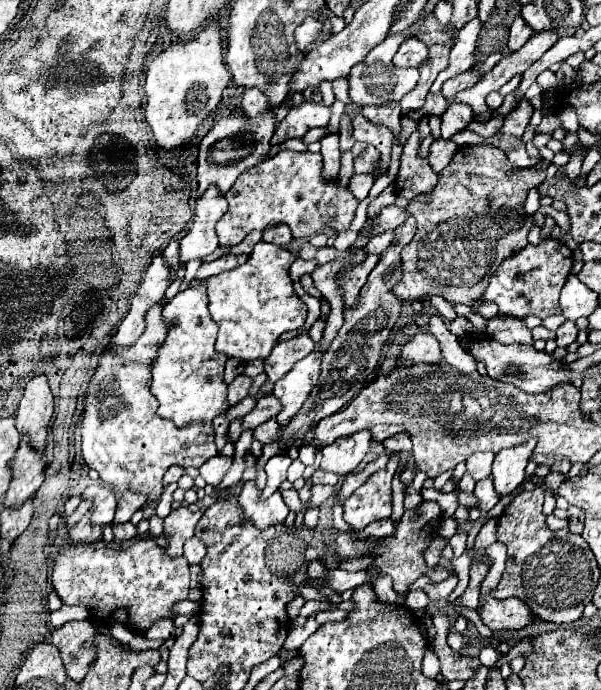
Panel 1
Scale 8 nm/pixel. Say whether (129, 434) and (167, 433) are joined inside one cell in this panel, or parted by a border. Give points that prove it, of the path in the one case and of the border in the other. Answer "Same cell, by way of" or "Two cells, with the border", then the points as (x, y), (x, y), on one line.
Same cell, by way of (148, 435)

